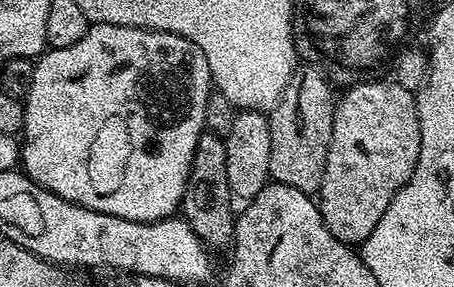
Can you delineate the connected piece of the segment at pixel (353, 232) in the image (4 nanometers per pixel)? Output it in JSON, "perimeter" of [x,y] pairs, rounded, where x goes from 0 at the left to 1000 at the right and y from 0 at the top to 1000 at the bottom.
{"perimeter":[[[868,282],[852,289],[791,289],[758,324],[738,366],[733,477],[725,491],[725,547],[716,561],[716,617],[698,669],[703,739],[733,826],[767,854],[797,854],[830,798],[848,728],[874,672],[910,617],[927,533],[927,436],[919,394],[919,345]]]}

